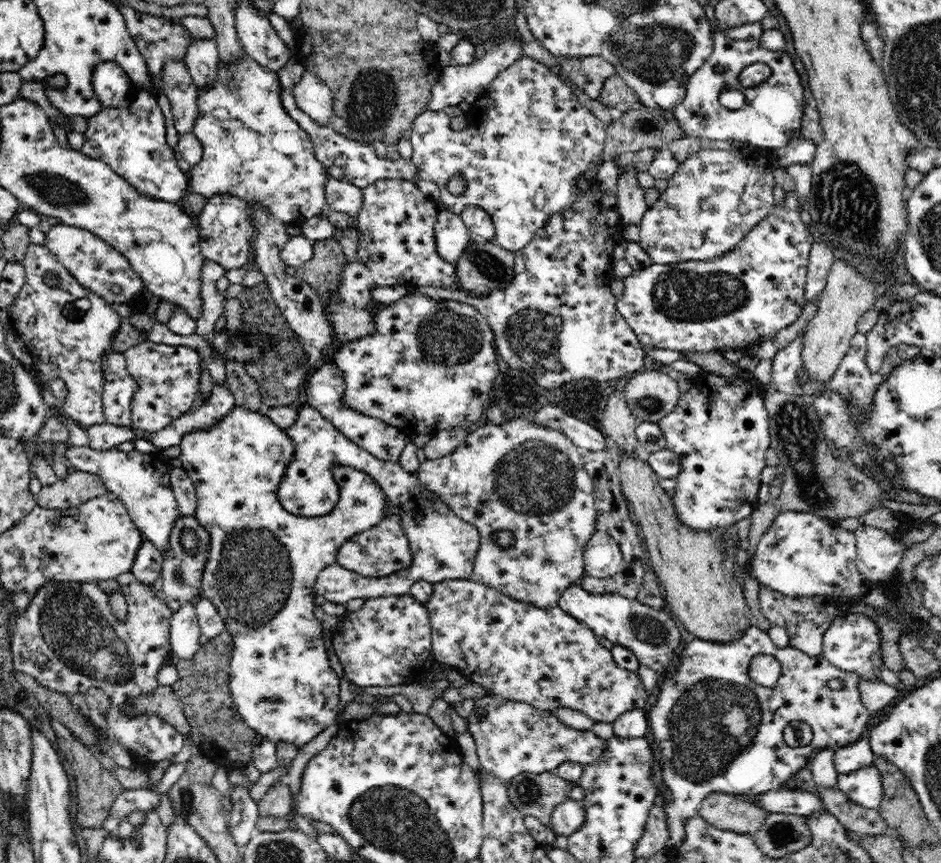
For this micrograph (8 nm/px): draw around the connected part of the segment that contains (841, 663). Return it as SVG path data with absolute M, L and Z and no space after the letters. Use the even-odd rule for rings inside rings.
M849 611L833 620L830 628L823 634L822 655L840 670L855 672L866 680L881 681L876 678L877 670L882 668L880 629L869 616Z

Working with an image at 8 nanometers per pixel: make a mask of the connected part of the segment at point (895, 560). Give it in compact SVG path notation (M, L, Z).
M862 523L853 533L856 536L856 570L872 582L887 581L897 571L908 547L896 540L898 533Z

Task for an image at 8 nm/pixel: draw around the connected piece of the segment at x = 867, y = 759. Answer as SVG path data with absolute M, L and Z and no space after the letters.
M867 739L858 740L855 744L837 748L834 754L834 765L840 773L855 772L860 768L868 768L874 764L874 753Z

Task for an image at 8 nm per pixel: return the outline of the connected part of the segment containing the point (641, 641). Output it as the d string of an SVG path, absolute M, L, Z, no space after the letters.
M572 585L564 591L559 605L574 619L592 629L596 636L604 636L614 645L624 645L636 656L639 664L648 666L656 674L668 672L672 660L676 660L676 652L682 644L682 626L671 613L656 610L638 599L629 599L617 592L592 593L578 585Z

